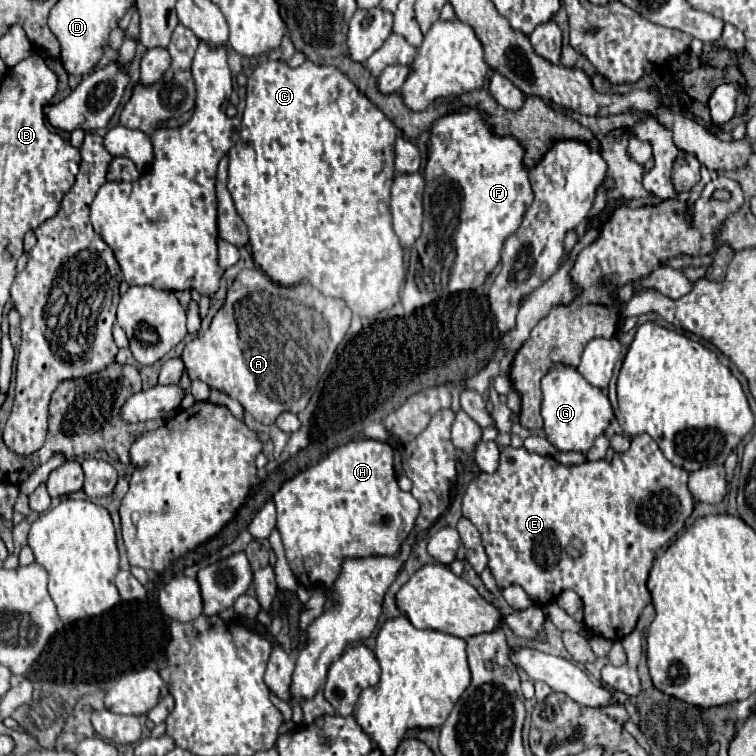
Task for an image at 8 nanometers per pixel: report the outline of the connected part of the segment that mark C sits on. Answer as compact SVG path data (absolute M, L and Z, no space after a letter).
M263 60L253 70L247 82L247 106L241 118L241 138L229 150L229 192L233 196L239 216L249 228L253 260L273 282L293 286L293 284L307 280L321 294L345 300L353 312L359 312L357 316L375 316L397 304L399 290L405 282L403 250L397 244L389 208L391 186L395 178L394 144L397 134L399 134L397 126L379 108L373 108L373 104L365 100L365 96L357 90L347 76L333 66L319 66L319 64L313 64L311 60L305 60L301 66L291 68L283 60Z

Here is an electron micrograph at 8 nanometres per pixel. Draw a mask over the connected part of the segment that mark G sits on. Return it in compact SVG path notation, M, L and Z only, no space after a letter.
M557 366L549 370L541 382L541 390L543 390L541 414L545 420L547 440L561 452L577 450L585 454L593 446L595 438L607 430L613 418L613 408L609 404L607 394L591 386L575 368L569 366Z

